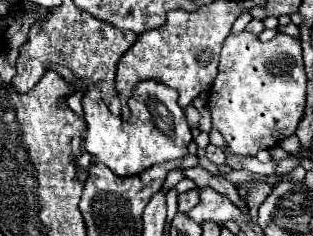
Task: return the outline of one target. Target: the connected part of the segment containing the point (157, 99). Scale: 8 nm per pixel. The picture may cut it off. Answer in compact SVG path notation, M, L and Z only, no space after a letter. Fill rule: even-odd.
M141 82L135 94L141 94L141 104L139 104L141 108L131 110L131 122L125 122L109 114L97 86L89 86L81 100L87 122L83 148L117 176L135 176L155 164L165 164L177 158L185 158L187 144L193 138L185 114L177 104L175 90L161 86L161 82Z

